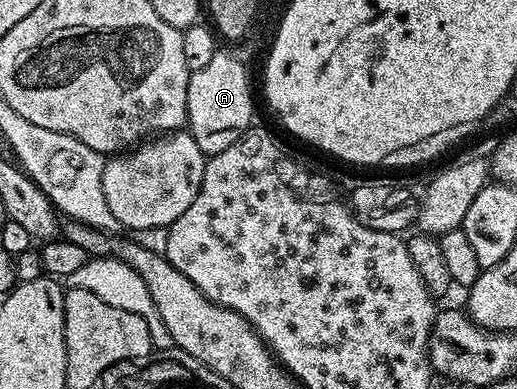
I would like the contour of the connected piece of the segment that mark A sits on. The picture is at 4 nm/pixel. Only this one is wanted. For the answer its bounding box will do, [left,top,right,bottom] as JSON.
[187,51,255,155]

